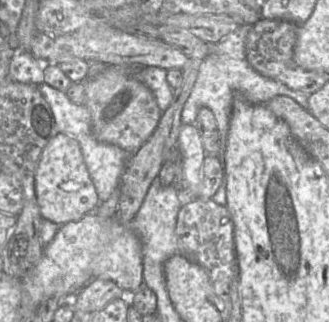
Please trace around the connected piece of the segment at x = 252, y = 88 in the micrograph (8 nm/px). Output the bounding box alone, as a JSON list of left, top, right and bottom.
[182,25,308,169]

